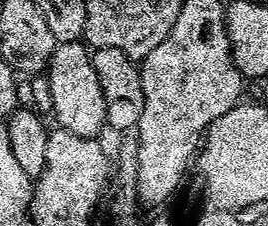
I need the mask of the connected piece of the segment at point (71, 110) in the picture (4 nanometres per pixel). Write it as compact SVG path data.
M82 41L58 43L51 56L51 61L47 63L46 78L47 90L51 93L51 106L55 109L56 120L59 121L56 123L62 129L73 132L77 136L96 137L100 133L98 130L104 129L107 117L103 112L105 96L101 92L101 83L97 80L97 72L93 72L93 64L91 63L91 54L88 47Z

